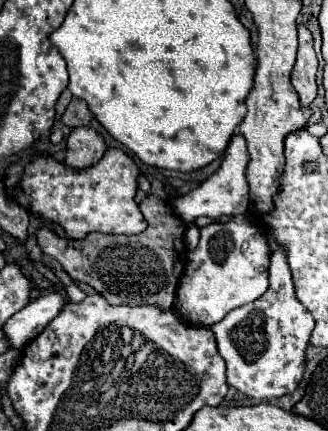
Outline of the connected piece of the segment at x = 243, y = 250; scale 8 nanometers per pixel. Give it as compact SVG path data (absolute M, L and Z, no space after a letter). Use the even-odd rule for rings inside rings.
M236 215L226 223L210 223L200 229L200 243L188 253L176 287L174 309L192 327L210 327L228 311L256 301L268 287L268 235L252 215Z

